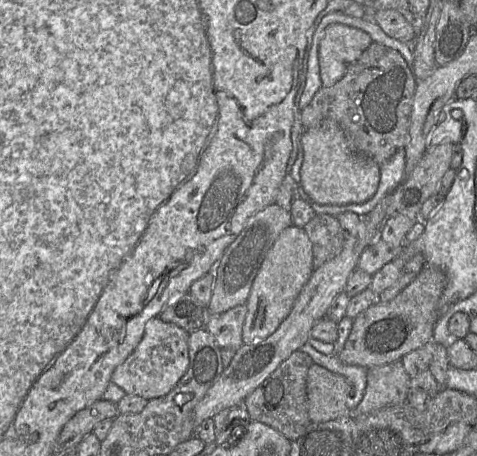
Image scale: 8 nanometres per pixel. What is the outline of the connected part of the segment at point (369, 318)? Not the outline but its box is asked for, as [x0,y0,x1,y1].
[337,265,447,369]

